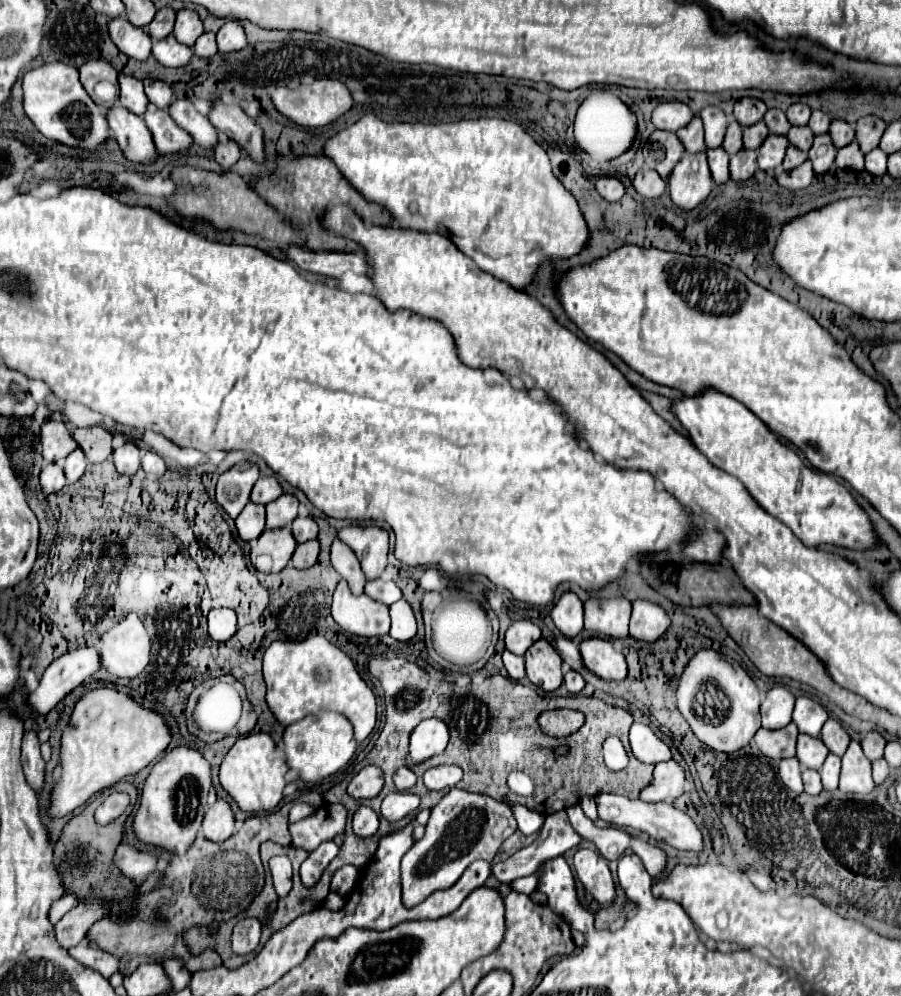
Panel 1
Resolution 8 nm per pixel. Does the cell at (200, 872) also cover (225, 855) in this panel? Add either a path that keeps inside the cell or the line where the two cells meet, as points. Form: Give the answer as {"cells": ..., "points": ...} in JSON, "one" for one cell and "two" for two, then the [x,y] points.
{"cells":"one","points":[[212,867]]}

